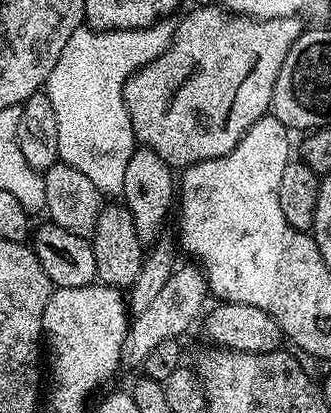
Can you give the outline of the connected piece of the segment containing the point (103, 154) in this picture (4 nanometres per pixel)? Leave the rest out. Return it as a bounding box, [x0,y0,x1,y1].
[45,19,174,194]

